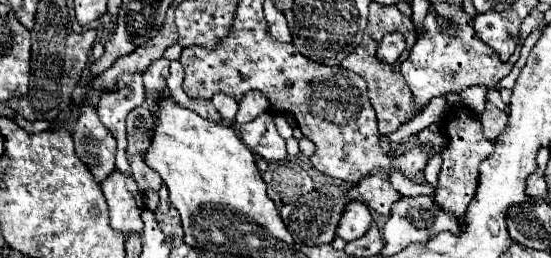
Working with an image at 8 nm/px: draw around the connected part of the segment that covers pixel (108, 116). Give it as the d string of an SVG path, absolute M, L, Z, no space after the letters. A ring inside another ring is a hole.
M123 74L117 78L117 90L109 90L109 94L99 96L97 112L101 122L109 128L109 132L117 140L117 168L121 172L131 174L127 162L127 136L125 136L125 118L137 106L145 102L145 88L139 74Z

